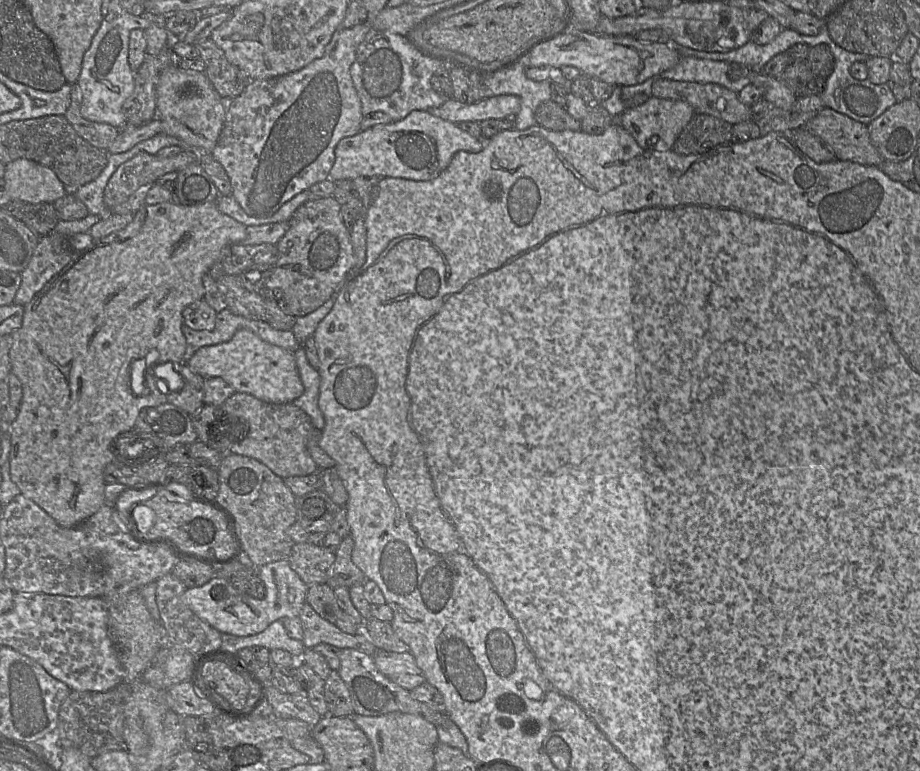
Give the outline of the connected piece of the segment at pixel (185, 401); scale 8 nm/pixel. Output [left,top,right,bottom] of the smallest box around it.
[167,362,206,415]

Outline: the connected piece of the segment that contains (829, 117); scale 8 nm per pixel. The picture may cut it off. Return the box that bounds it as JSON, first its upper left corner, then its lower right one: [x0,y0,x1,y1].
[803,107,883,167]

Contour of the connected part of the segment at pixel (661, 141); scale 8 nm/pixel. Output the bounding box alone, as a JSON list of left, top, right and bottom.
[614,96,694,150]

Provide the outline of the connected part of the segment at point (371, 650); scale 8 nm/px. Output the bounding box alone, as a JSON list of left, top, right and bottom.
[299,602,377,657]

